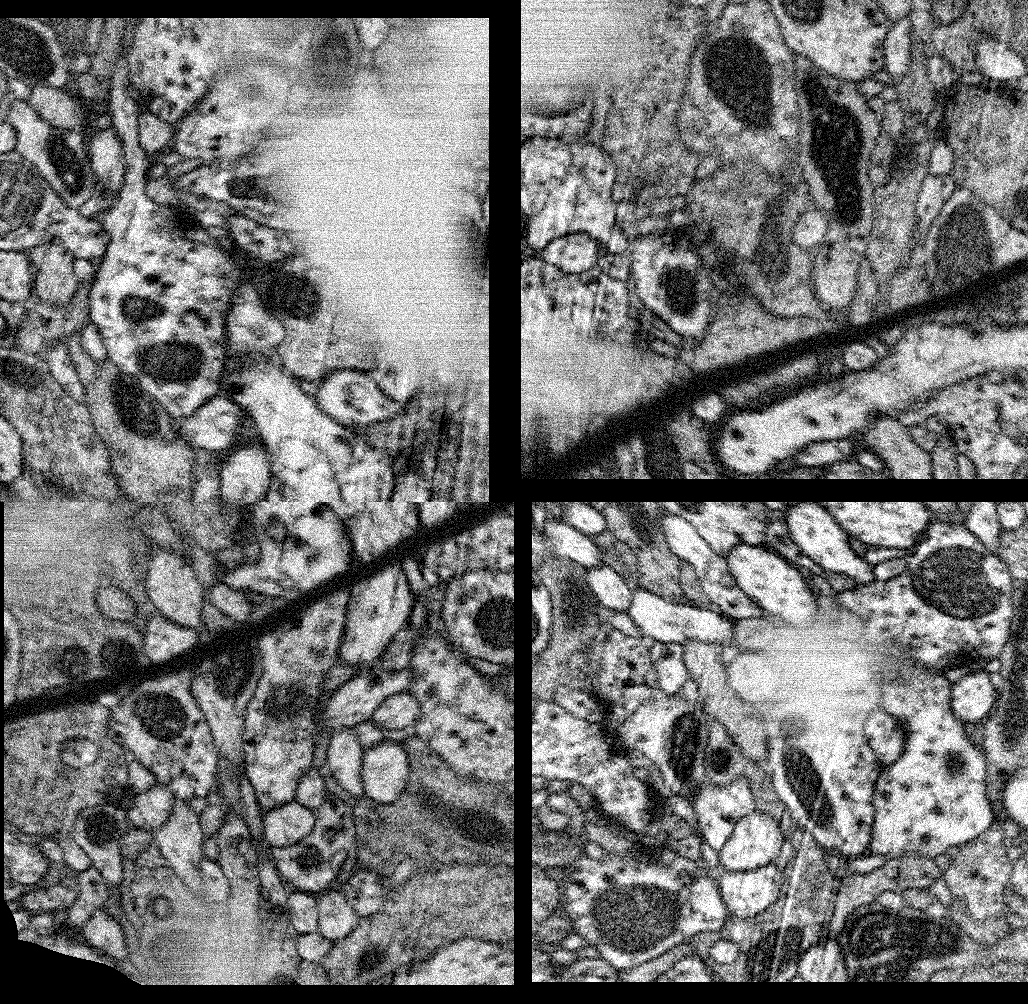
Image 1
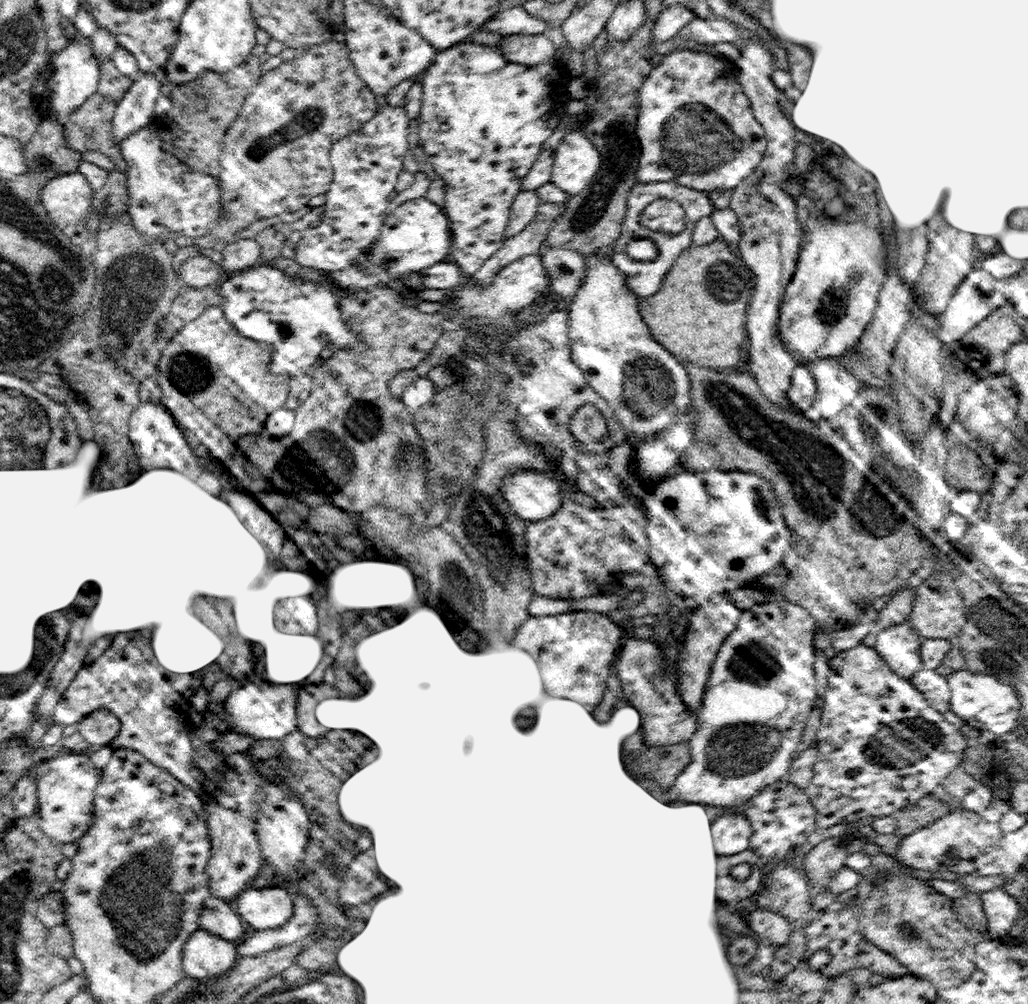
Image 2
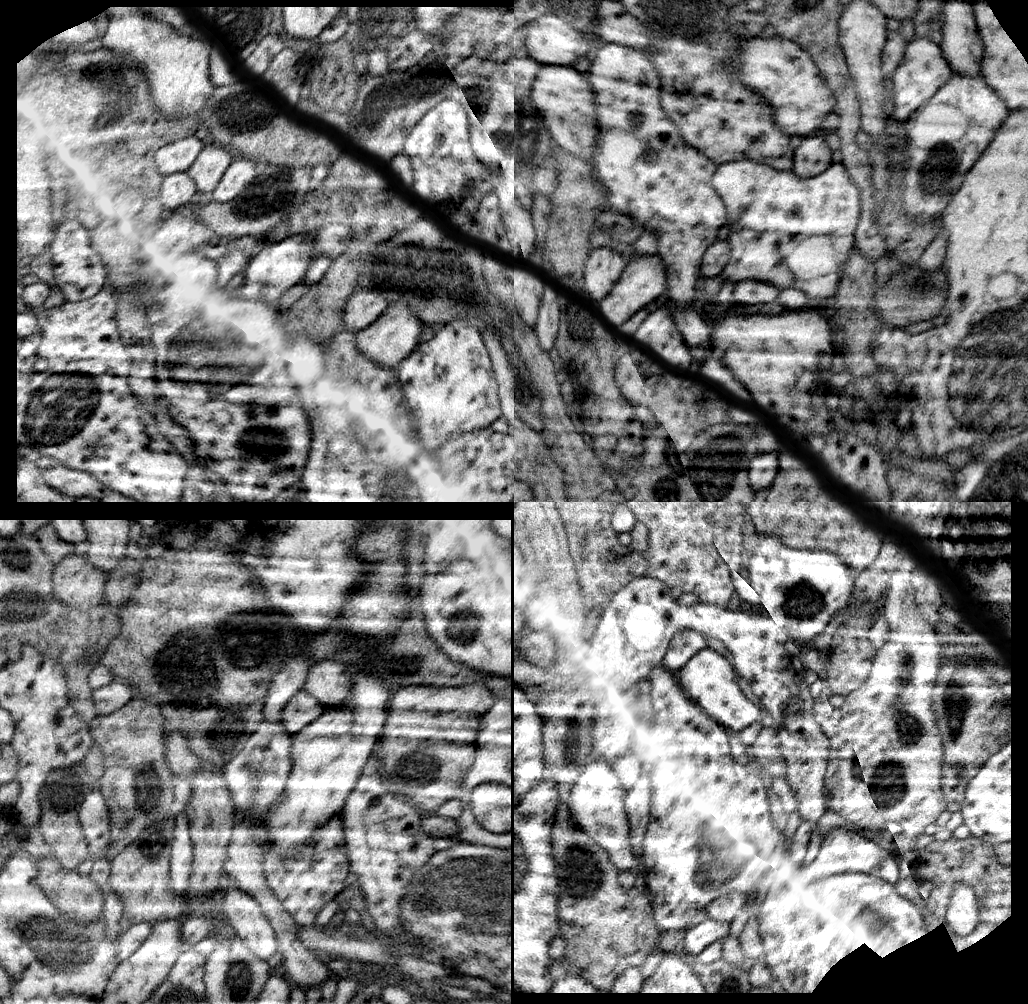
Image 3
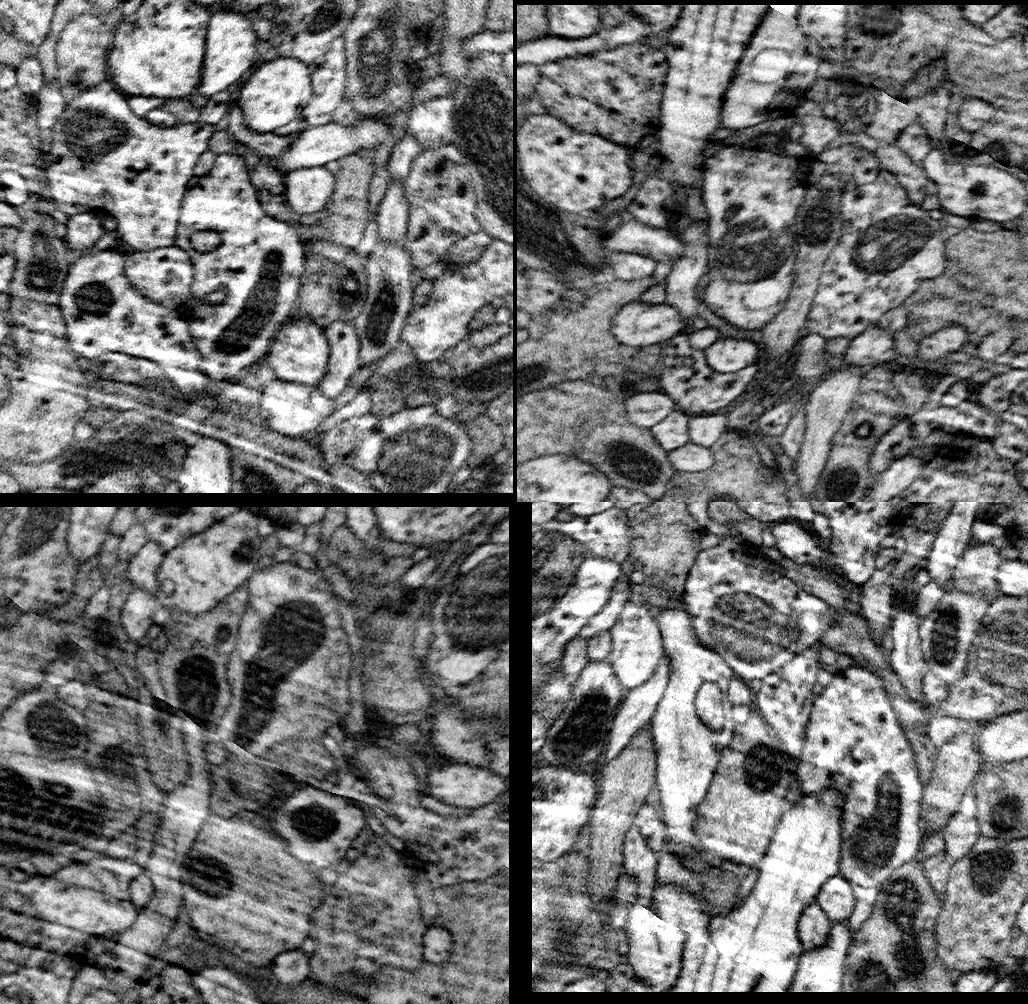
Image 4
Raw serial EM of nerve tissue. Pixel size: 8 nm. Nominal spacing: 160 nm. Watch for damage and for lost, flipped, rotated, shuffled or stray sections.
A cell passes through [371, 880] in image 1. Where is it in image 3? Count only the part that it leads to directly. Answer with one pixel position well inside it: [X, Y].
[238, 175]

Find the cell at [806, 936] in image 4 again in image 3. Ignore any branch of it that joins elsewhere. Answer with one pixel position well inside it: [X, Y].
[328, 679]

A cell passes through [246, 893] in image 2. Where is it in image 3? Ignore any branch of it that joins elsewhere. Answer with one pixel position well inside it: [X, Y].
[552, 39]

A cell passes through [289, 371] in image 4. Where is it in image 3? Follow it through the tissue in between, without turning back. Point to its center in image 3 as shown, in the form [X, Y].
[563, 96]

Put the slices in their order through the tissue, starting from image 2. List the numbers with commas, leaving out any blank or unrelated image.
2, 3, 4, 1

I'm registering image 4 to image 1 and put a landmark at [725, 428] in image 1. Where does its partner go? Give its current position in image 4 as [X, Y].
[275, 989]

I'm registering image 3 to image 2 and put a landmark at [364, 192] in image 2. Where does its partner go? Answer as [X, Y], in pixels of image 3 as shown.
[786, 717]

